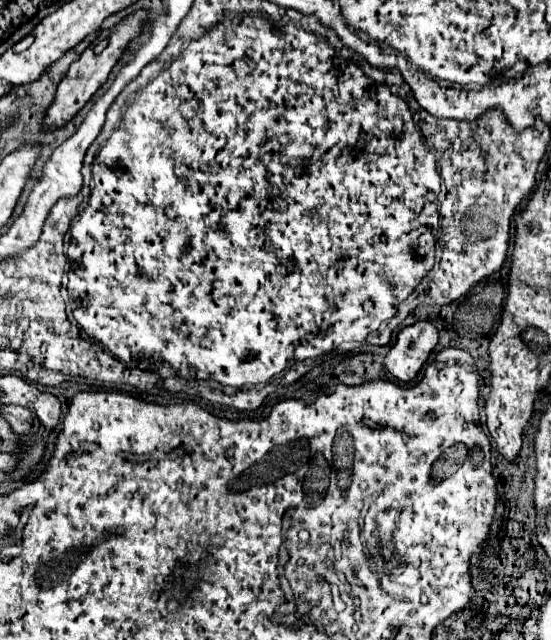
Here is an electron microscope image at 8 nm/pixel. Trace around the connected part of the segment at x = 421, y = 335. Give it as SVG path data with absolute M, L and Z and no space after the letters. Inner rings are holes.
M419 321L397 333L395 345L385 357L385 369L399 381L411 381L437 345L437 329Z

